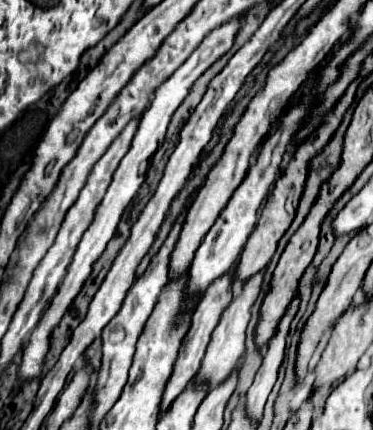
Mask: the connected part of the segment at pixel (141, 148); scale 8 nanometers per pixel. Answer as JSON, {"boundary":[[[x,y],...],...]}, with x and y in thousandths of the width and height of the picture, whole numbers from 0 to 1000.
{"boundary":[[[622,42],[617,51],[606,51],[606,56],[595,56],[590,65],[568,70],[568,74],[542,93],[542,102],[515,121],[515,130],[509,130],[509,135],[504,135],[504,140],[499,140],[499,144],[493,144],[493,149],[488,149],[488,153],[483,153],[424,209],[418,209],[413,242],[402,242],[397,256],[381,265],[375,288],[370,288],[370,302],[365,302],[359,326],[354,326],[354,340],[349,340],[349,349],[338,353],[338,363],[327,367],[316,395],[306,400],[306,419],[300,419],[300,428],[295,428],[295,437],[290,437],[290,447],[284,447],[273,474],[263,479],[247,521],[236,526],[236,535],[225,540],[214,567],[209,567],[209,581],[204,581],[204,591],[198,591],[198,605],[193,605],[193,614],[188,614],[188,623],[182,623],[182,637],[177,637],[177,647],[172,647],[161,674],[155,674],[155,679],[145,684],[145,693],[134,698],[129,716],[123,716],[118,730],[113,730],[113,744],[102,749],[102,758],[91,763],[91,772],[86,772],[86,781],[80,781],[75,805],[64,809],[59,851],[54,851],[54,874],[59,874],[59,884],[75,884],[75,879],[91,879],[91,874],[107,870],[107,860],[113,860],[113,851],[118,851],[123,819],[129,819],[129,786],[134,786],[139,763],[161,749],[161,740],[172,735],[172,726],[193,712],[193,698],[198,698],[198,688],[214,679],[225,651],[236,647],[236,637],[241,637],[241,628],[247,628],[247,614],[252,614],[257,600],[279,586],[290,558],[306,549],[311,526],[316,526],[316,512],[322,512],[332,484],[338,484],[343,470],[365,456],[370,437],[375,437],[381,423],[391,419],[391,395],[397,395],[397,386],[402,386],[402,367],[408,367],[408,358],[429,344],[429,335],[434,335],[434,326],[440,326],[440,312],[445,312],[445,298],[450,298],[450,284],[456,284],[466,256],[488,242],[488,233],[493,233],[499,219],[509,214],[515,195],[520,195],[520,191],[525,191],[525,186],[590,135],[590,130],[601,130],[601,126],[622,112],[622,98],[627,98],[627,84],[633,84],[638,65],[643,65],[643,42]]]}

